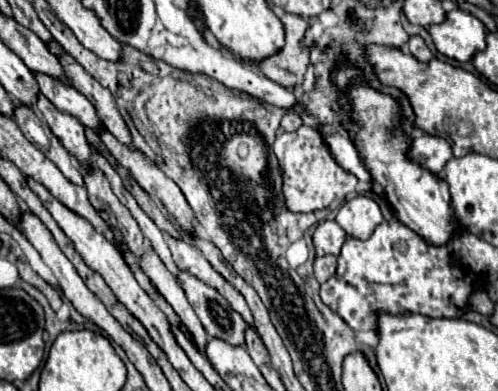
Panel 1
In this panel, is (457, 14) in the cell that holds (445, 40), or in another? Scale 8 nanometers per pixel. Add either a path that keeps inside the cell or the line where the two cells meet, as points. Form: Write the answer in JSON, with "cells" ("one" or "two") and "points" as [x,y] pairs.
{"cells":"one","points":[[443,40],[439,33],[465,31]]}

